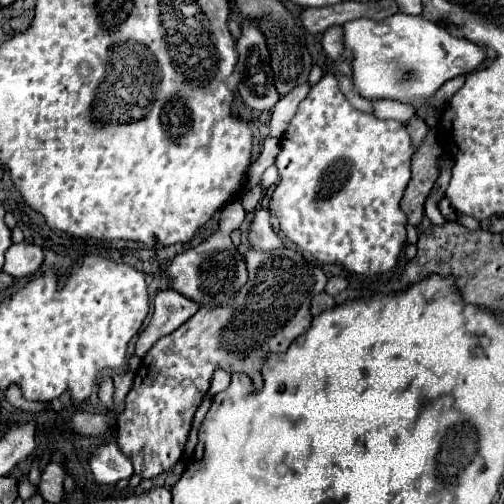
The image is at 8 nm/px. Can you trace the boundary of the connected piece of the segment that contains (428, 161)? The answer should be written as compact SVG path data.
M433 128L425 138L425 142L421 144L421 148L411 158L411 182L401 200L401 208L411 226L419 226L419 222L423 220L423 202L439 176L437 170L439 154L441 154L441 146L437 144L435 128Z

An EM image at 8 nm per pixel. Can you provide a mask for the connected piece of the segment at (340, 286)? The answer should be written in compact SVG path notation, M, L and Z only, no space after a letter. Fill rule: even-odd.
M331 278L329 282L327 282L327 286L325 286L325 292L329 294L329 296L337 296L341 290L345 290L345 286L347 286L347 280L345 278Z

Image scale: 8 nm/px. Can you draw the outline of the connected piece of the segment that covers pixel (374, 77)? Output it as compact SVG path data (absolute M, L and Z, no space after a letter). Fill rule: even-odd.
M393 14L385 20L359 18L343 24L343 48L351 52L351 70L355 92L365 100L397 100L415 108L415 116L423 118L427 126L435 126L439 108L427 104L445 80L459 74L469 74L483 60L485 52L465 40L453 36L445 26L433 24L423 16Z

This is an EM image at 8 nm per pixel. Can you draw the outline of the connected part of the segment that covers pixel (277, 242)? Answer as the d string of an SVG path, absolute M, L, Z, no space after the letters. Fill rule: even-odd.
M257 208L253 212L253 220L247 228L247 240L255 250L283 248L281 238L273 232L273 228L269 224L269 210L267 208Z

